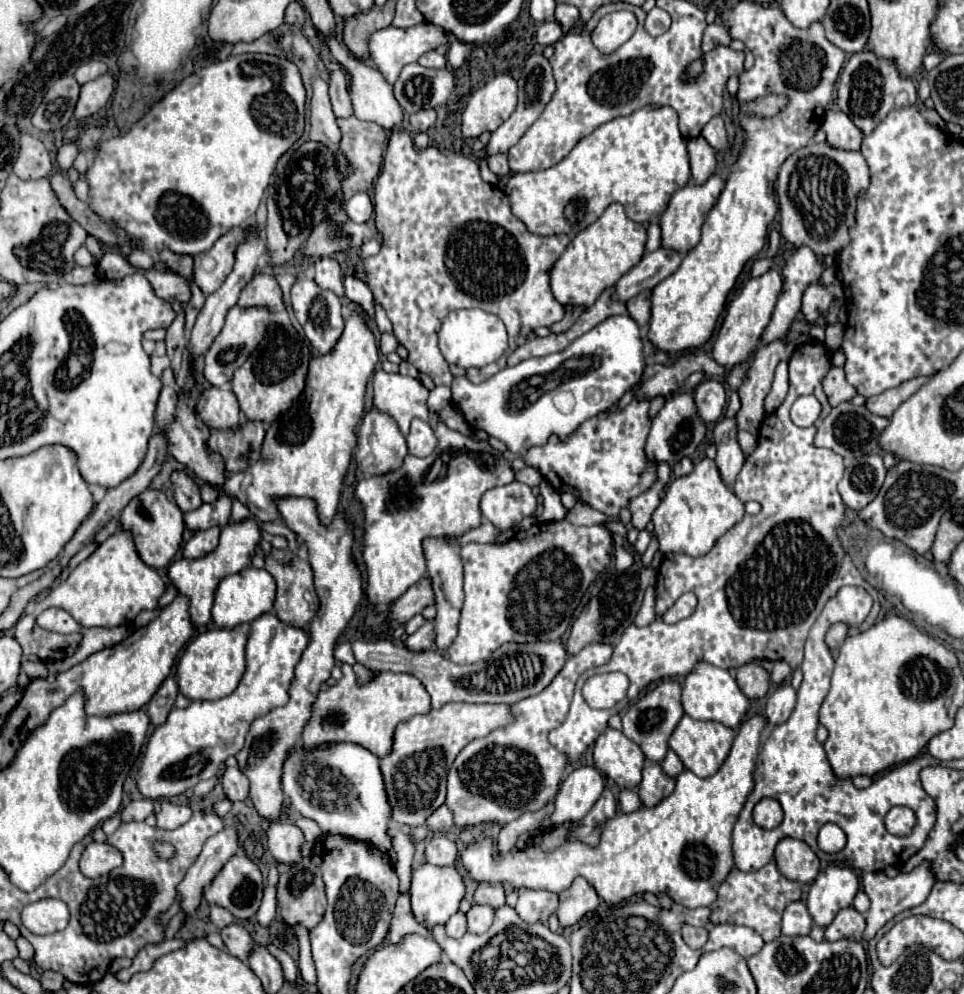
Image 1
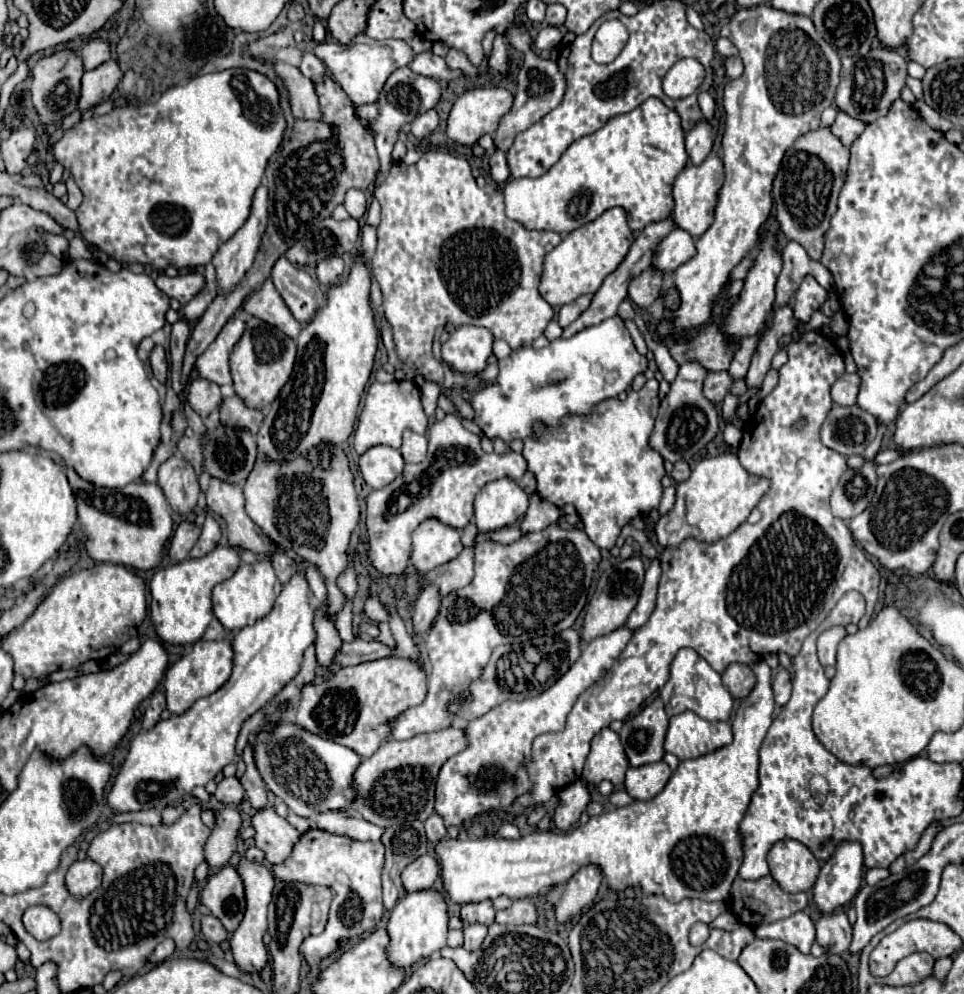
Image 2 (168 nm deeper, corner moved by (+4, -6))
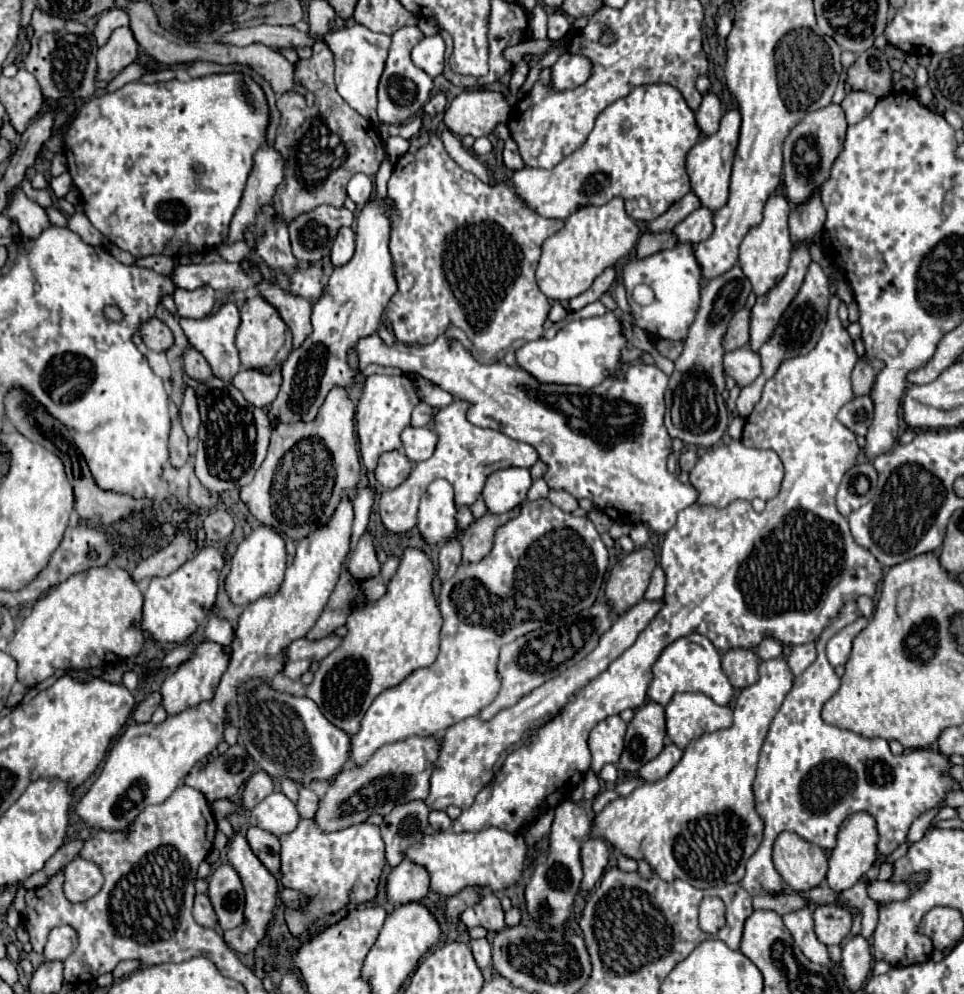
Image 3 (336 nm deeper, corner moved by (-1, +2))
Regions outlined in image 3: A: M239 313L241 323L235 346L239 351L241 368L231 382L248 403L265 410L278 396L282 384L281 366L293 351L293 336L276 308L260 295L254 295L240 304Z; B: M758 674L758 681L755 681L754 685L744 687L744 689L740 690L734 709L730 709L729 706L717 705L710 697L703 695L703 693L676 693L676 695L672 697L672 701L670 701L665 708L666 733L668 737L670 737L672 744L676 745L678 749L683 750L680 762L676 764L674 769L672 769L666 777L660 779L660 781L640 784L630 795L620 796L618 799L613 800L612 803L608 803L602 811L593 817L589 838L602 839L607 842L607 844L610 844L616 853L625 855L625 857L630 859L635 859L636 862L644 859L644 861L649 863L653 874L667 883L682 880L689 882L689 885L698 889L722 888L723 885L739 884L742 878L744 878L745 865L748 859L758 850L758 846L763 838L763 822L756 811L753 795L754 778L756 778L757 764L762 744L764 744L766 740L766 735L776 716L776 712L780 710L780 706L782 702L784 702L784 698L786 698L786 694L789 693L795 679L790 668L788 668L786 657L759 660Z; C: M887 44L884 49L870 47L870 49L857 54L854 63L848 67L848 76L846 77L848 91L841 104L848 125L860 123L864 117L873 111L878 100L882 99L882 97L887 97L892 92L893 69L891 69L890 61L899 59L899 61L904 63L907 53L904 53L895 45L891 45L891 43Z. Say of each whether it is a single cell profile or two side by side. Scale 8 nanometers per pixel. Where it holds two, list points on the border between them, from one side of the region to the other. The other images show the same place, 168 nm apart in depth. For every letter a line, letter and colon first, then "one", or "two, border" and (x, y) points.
A: two, border (241, 368), (252, 368), (266, 374), (280, 370)
B: two, border (733, 709), (730, 726), (712, 732), (704, 732), (694, 738), (683, 750)
C: two, border (848, 89), (867, 91), (879, 99)

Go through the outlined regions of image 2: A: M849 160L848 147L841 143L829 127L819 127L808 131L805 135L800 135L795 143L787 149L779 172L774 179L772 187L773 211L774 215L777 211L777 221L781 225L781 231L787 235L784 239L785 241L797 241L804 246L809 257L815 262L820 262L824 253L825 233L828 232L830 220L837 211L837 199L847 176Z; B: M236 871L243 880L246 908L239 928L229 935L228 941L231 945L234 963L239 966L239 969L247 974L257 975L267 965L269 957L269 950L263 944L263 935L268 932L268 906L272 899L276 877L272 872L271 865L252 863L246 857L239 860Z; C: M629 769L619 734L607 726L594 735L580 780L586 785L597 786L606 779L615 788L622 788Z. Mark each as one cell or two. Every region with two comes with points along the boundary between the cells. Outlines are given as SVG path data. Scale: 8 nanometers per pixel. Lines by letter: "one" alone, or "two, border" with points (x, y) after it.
A: one
B: one
C: one

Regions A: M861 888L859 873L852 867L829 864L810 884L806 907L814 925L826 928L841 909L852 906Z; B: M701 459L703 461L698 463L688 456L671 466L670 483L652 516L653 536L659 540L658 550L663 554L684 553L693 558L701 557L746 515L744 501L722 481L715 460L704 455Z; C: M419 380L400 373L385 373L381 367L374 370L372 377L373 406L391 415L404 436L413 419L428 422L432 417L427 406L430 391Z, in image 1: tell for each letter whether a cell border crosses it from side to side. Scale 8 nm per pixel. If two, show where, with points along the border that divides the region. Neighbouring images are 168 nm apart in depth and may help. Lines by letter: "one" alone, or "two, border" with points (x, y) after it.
A: one
B: two, border (695, 461), (688, 473), (672, 477)
C: one

